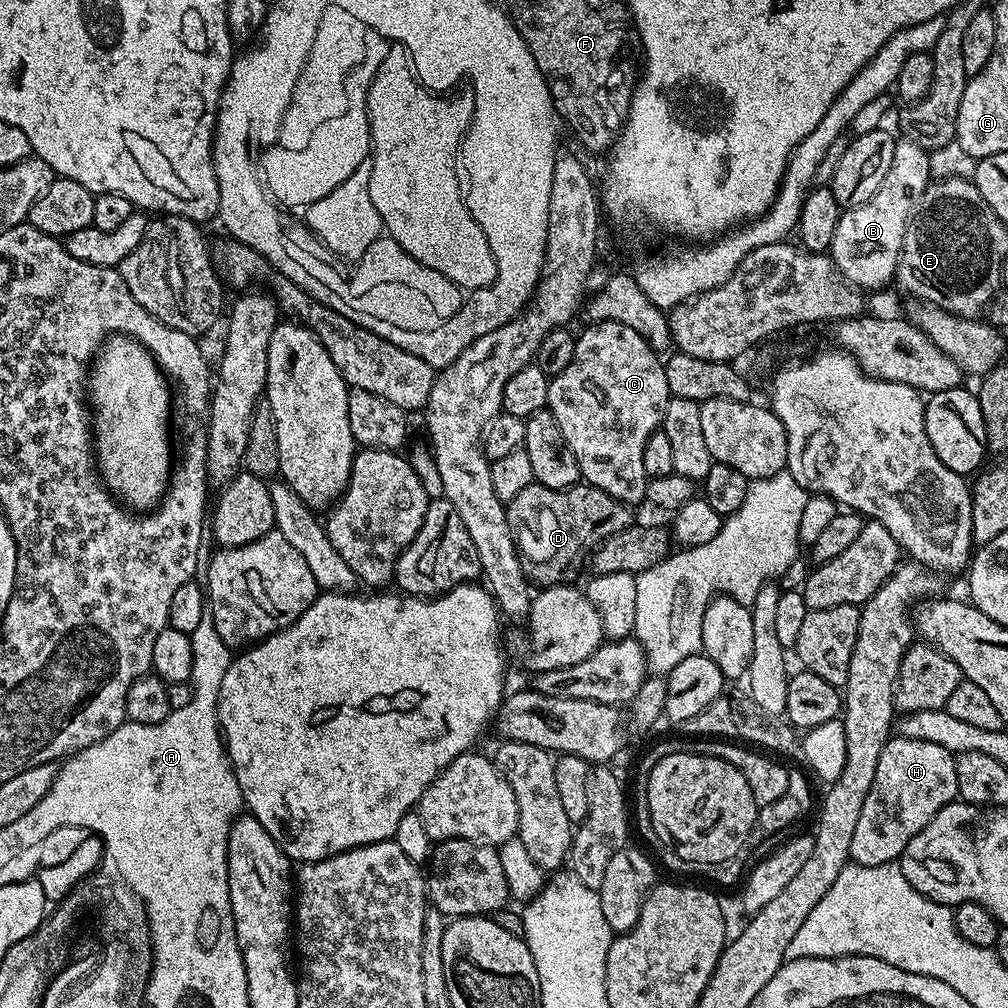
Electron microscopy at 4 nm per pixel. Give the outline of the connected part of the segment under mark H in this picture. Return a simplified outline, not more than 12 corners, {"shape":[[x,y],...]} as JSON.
{"shape":[[893,735],[850,857],[899,861],[958,796],[956,756]]}

